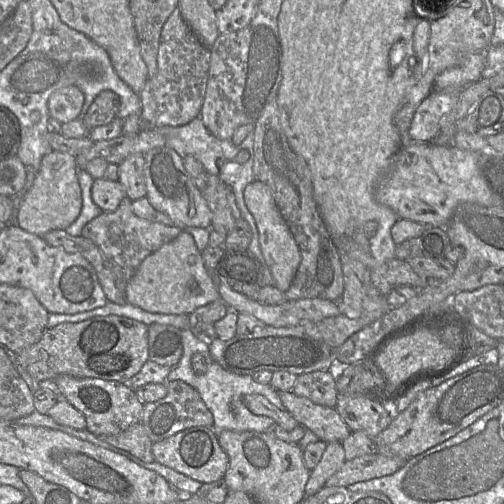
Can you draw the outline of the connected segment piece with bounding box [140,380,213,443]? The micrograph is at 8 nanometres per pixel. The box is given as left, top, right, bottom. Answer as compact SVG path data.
M181 380L166 383L167 395L158 401L145 403L141 415L140 423L145 427L153 443L188 428L197 426L212 428L213 415L196 389Z

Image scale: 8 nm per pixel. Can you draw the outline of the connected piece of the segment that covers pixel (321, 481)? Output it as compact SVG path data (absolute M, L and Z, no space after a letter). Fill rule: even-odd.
M329 442L316 467L310 471L305 487L305 497L316 494L325 487L326 481L336 473L346 461L344 449L339 442Z

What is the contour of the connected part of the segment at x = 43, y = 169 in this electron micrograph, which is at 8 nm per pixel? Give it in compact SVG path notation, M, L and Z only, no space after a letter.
M52 150L43 157L32 186L22 195L17 225L39 236L53 230L66 230L78 218L82 204L76 156Z

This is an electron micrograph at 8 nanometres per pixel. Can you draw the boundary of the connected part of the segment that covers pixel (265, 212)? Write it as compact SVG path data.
M259 180L249 183L244 189L245 204L253 215L259 234L259 244L266 265L269 267L275 286L286 292L292 284L301 262L301 253L290 228L282 217L270 188Z

